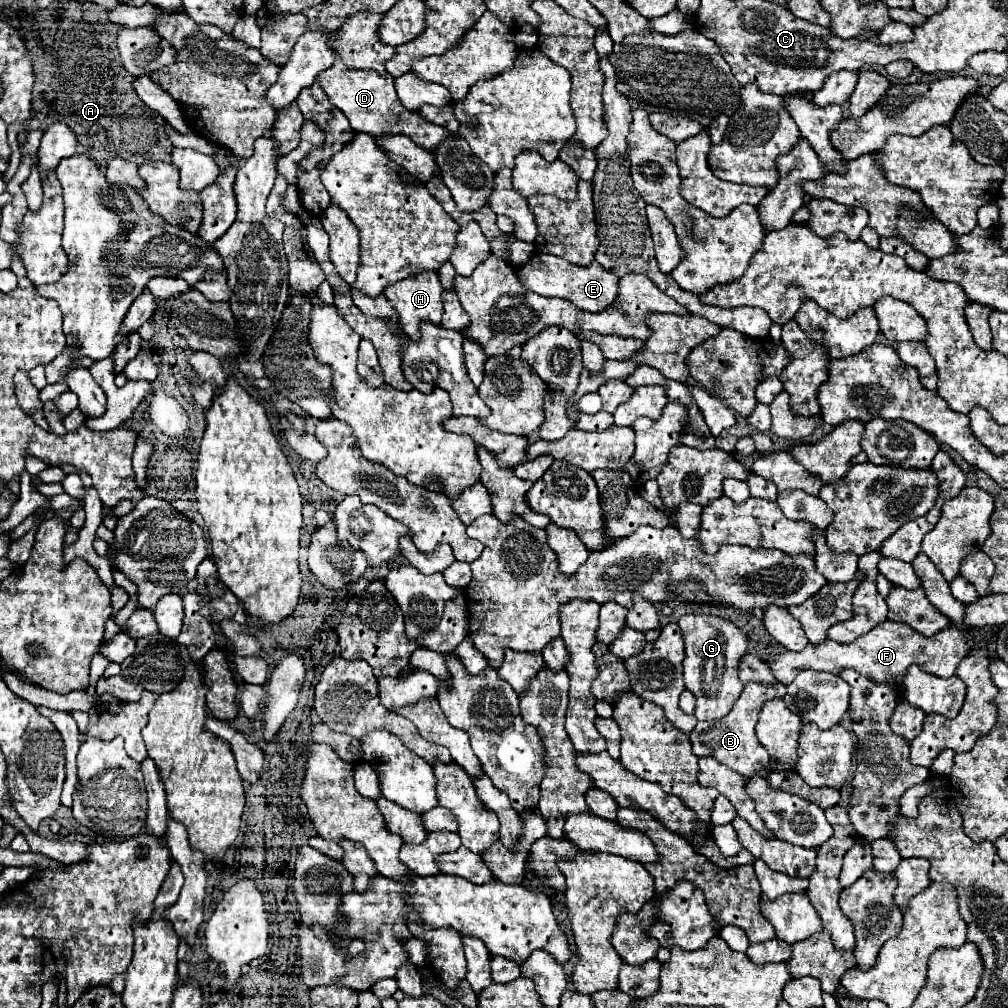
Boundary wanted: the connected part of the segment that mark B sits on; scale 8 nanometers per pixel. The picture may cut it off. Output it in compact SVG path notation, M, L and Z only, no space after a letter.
M755 682L745 684L741 696L737 698L733 710L721 718L721 720L709 720L709 722L697 722L697 726L691 732L691 744L693 744L693 754L695 756L711 756L715 760L719 760L721 764L725 764L727 768L743 774L745 778L753 778L753 776L761 776L767 778L771 768L769 768L769 756L765 752L765 748L759 744L759 740L755 738L755 724L757 724L757 714L761 710L761 706L771 700L771 698L779 698L785 696L785 686L777 684L777 686L761 686Z

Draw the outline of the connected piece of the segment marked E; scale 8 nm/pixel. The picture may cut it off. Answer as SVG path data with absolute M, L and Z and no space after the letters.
M539 252L531 258L531 262L521 266L517 274L521 276L521 284L527 290L537 292L541 296L555 296L555 298L571 300L575 306L587 312L601 312L607 306L611 306L617 296L617 286L619 286L619 276L605 270L599 262L593 262L589 266L575 266L553 254L539 254Z

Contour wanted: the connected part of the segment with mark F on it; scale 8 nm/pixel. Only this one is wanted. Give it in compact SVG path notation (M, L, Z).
M885 620L851 644L837 644L833 640L825 640L825 642L819 642L819 644L807 644L801 652L775 654L767 662L773 668L775 678L779 678L779 682L783 682L783 684L793 682L797 672L807 670L807 668L829 672L829 674L835 674L835 676L841 676L841 672L845 668L853 668L861 676L869 678L871 682L889 684L893 690L899 692L903 688L903 678L905 678L907 668L911 664L917 664L921 670L925 670L929 674L949 678L949 676L955 674L959 662L963 660L963 656L971 648L988 646L993 632L994 627L991 626L975 628L971 632L963 632L955 626L947 626L939 634L927 638L927 636L919 634L917 630L913 630L911 626L905 626L903 622Z

